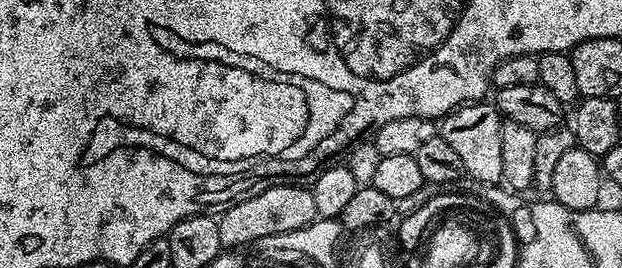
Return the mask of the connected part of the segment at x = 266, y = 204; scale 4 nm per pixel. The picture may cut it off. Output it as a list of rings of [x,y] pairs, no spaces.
[[[279,182],[259,194],[228,205],[222,211],[225,213],[217,220],[222,245],[229,250],[240,250],[259,238],[287,234],[313,223],[318,219],[315,198],[308,187],[300,188],[301,186],[297,182]]]

